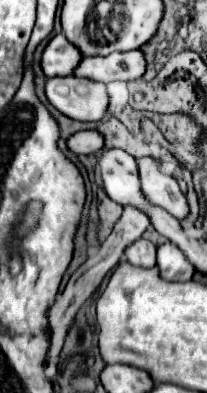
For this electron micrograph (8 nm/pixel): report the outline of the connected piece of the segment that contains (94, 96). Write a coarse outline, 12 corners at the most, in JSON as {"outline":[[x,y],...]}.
{"outline":[[78,76],[50,78],[46,96],[80,122],[102,120],[106,86]]}

